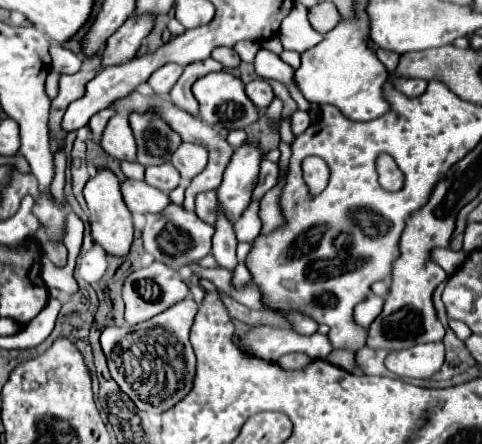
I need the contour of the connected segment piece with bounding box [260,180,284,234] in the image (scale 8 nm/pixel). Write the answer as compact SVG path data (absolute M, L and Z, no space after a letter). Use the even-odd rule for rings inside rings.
M284 180L274 186L272 190L268 190L264 194L264 198L260 200L260 218L262 218L262 232L266 234L268 230L274 230L276 226L280 226L280 222L284 222L280 208L278 208L278 196L280 196L280 186L284 184Z

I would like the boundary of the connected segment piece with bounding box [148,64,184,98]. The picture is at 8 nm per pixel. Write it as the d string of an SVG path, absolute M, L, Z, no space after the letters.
M168 64L168 66L162 66L162 68L158 68L152 76L150 76L150 80L148 80L148 86L156 92L156 94L160 94L160 96L168 96L170 94L170 90L172 90L172 86L178 82L178 78L180 78L180 74L182 74L182 66L178 66L178 64Z

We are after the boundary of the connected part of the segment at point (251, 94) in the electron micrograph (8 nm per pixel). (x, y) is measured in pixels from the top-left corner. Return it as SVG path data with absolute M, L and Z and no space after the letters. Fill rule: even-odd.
M260 78L248 82L244 86L244 92L246 92L246 96L252 100L252 104L256 108L268 108L272 98L274 98L274 92L272 92L270 84L266 80L260 80Z

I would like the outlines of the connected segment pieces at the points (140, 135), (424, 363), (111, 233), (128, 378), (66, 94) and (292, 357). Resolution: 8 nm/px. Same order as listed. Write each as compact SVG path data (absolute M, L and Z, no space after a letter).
M130 114L130 128L138 146L138 162L142 166L170 162L172 152L180 146L180 136L174 130L168 130L160 118L154 114Z
M428 342L404 350L394 350L386 356L386 368L402 378L430 378L444 362L444 344Z
M100 170L94 178L88 180L84 188L84 198L88 202L90 210L90 228L92 228L92 238L96 244L104 248L106 254L110 256L126 256L130 252L132 240L134 240L134 226L132 226L132 214L124 206L122 194L120 194L120 182L110 170Z
M188 296L162 314L132 326L132 332L116 344L114 332L102 332L102 350L108 358L108 368L116 384L130 396L142 412L162 414L176 406L192 390L196 374L196 356L192 352L188 334L198 312L198 304Z
M80 70L80 74L68 74L68 76L60 78L60 92L58 92L56 100L52 100L52 108L50 108L50 128L56 132L56 136L50 140L54 152L58 152L58 146L64 144L64 136L62 136L62 130L60 130L60 120L64 116L66 108L70 106L70 102L84 96L86 84L94 76L96 76L96 70Z
M288 354L288 356L280 358L276 364L284 366L284 370L294 372L294 370L302 370L306 364L310 364L310 358L304 354Z

